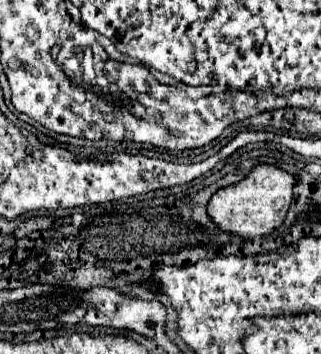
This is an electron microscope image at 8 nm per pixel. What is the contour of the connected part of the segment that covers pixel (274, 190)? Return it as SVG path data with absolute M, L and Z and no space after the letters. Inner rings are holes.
M260 164L244 180L218 190L208 202L206 210L216 228L220 228L226 234L238 236L242 240L268 236L276 228L280 228L286 218L288 206L292 202L292 186L294 178L288 172L270 164Z

